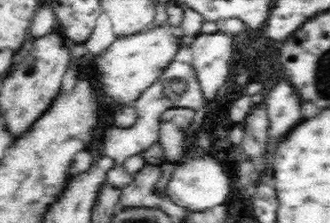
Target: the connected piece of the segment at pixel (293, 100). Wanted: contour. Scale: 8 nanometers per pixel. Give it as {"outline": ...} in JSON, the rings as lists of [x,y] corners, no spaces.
{"outline":[[[279,81],[267,95],[267,143],[280,143],[301,123],[301,103],[294,87]]]}

